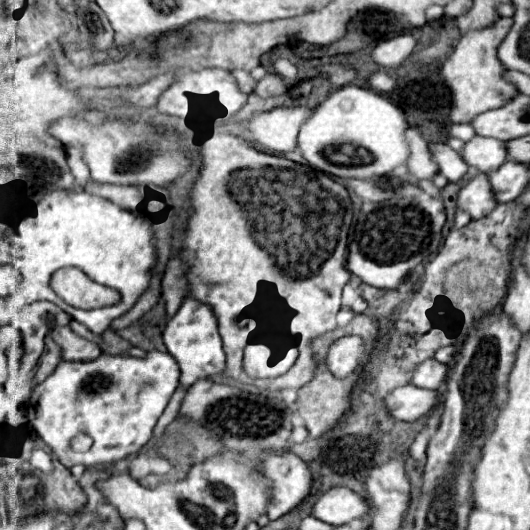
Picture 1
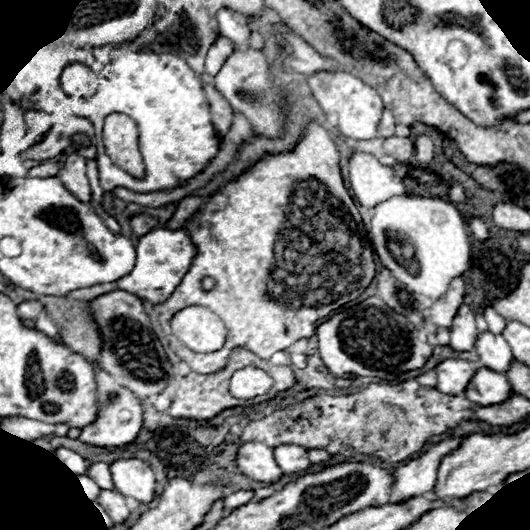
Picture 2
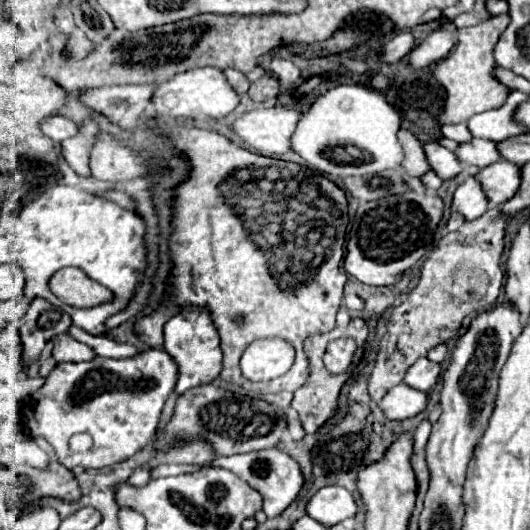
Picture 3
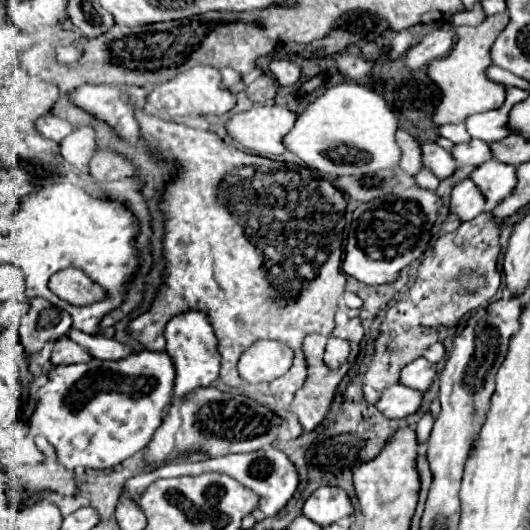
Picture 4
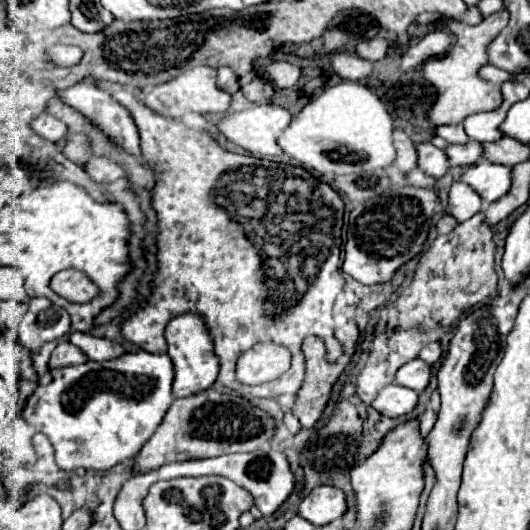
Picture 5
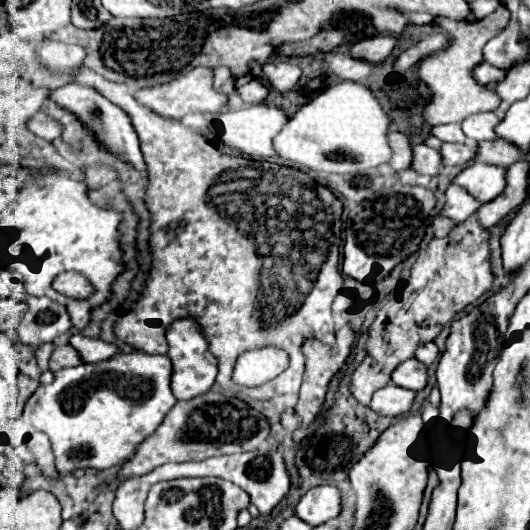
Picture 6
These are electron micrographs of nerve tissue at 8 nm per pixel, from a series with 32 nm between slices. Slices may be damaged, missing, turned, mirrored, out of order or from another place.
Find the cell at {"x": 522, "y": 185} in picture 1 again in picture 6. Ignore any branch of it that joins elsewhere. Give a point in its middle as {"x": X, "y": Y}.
{"x": 487, "y": 182}

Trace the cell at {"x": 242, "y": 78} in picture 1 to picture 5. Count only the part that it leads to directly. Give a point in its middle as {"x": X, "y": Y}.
{"x": 228, "y": 79}

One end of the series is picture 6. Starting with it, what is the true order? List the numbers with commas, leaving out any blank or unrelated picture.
6, 5, 4, 3, 2, 1

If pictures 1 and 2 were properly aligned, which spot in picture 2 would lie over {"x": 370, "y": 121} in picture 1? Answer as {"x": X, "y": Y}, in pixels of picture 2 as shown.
{"x": 442, "y": 247}

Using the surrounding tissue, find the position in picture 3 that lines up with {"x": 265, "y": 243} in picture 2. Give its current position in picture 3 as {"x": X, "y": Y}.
{"x": 249, "y": 250}

